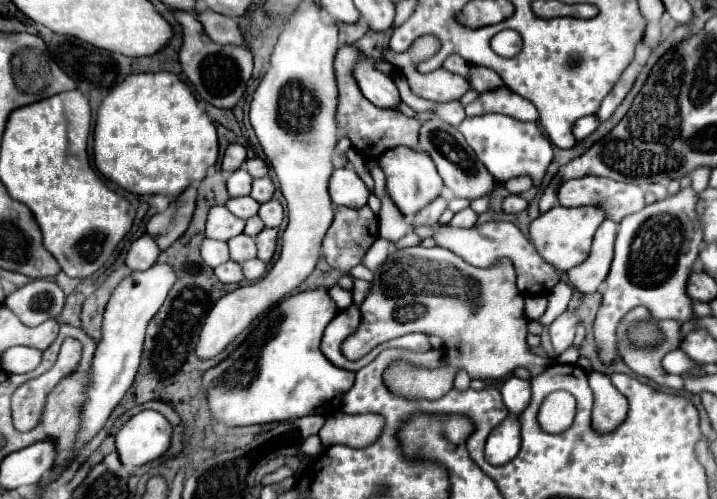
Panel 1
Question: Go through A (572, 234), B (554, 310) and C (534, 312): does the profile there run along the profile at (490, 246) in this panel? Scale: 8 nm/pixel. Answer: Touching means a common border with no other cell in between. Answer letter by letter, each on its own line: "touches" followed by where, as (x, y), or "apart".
A: touches (542, 256)
B: touches (553, 286)
C: touches (536, 294)

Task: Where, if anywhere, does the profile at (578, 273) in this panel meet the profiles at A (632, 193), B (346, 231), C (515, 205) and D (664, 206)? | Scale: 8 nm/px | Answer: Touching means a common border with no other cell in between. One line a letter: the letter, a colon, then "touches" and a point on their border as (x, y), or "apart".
A: touches (612, 220)
B: apart
C: apart
D: touches (613, 255)

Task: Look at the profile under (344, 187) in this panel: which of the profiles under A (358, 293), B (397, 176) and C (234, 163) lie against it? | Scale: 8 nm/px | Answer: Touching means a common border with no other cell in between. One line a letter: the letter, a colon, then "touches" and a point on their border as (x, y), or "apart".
A: apart
B: apart
C: apart

